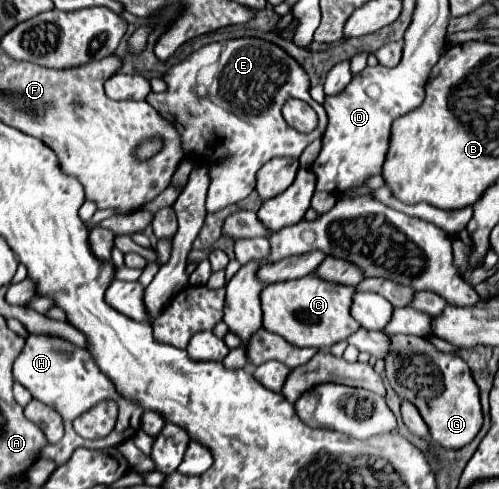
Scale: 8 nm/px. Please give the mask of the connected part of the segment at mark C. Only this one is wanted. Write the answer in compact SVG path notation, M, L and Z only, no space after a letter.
M307 274L297 280L267 284L261 290L263 326L265 330L273 330L273 334L281 334L281 338L293 342L293 346L313 346L325 352L333 344L347 340L361 328L349 314L353 294L353 286L325 282L315 274Z

